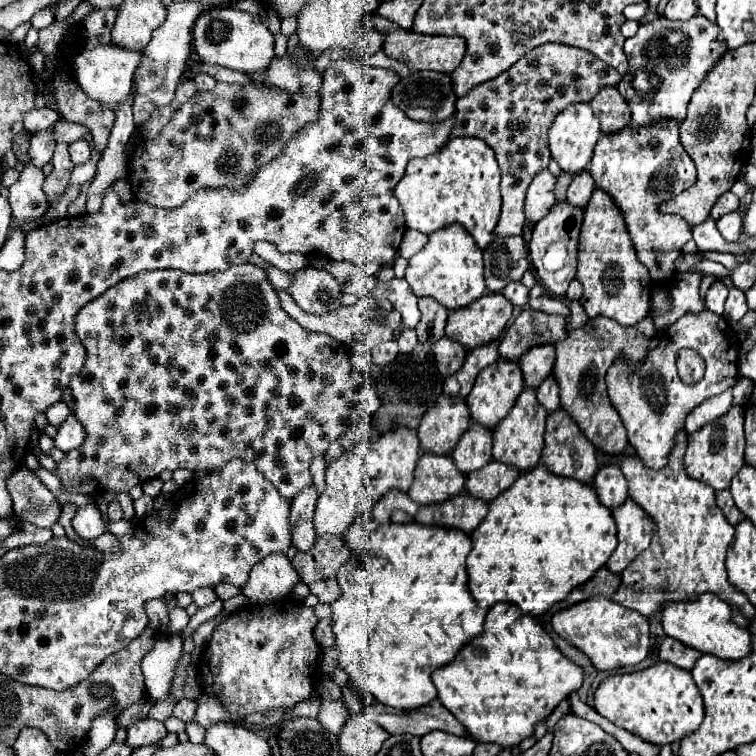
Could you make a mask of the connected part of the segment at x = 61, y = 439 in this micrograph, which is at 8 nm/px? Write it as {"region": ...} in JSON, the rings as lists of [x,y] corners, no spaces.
{"region":[[[74,414],[68,416],[68,420],[58,428],[58,436],[54,438],[54,444],[62,450],[62,452],[70,452],[80,448],[80,444],[84,442],[84,426],[76,420]]]}

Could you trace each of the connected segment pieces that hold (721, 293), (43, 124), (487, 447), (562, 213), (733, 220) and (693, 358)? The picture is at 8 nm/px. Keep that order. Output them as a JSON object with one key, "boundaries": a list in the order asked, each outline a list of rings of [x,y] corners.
{"boundaries":[[[[720,280],[712,282],[712,286],[710,286],[710,290],[708,290],[708,310],[712,310],[714,314],[722,316],[726,298],[728,298],[728,288],[726,288]]],[[[34,108],[22,116],[22,122],[24,122],[24,128],[34,134],[52,126],[58,118],[60,118],[58,112],[52,108]]],[[[470,424],[468,432],[460,436],[460,444],[452,450],[452,458],[462,474],[470,474],[488,460],[492,460],[492,430],[482,424]]],[[[556,202],[550,212],[534,224],[532,240],[528,244],[530,248],[530,258],[536,268],[536,278],[542,282],[542,286],[552,294],[552,296],[564,296],[570,280],[576,276],[576,266],[578,266],[578,240],[580,240],[580,228],[584,220],[584,210],[576,208],[572,204]]],[[[740,210],[730,212],[730,214],[722,216],[722,218],[716,222],[720,234],[722,234],[728,242],[736,242],[736,240],[738,240],[738,236],[740,236],[740,224],[742,224]]],[[[682,349],[679,351],[676,358],[676,366],[678,376],[686,384],[696,384],[704,376],[704,360],[694,350]]]]}

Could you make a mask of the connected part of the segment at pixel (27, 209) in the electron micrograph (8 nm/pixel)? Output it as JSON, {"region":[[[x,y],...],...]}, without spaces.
{"region":[[[26,164],[18,182],[10,186],[10,194],[8,194],[14,226],[20,226],[26,220],[44,216],[48,208],[46,204],[48,200],[44,196],[42,184],[44,184],[44,172],[34,164]]]}

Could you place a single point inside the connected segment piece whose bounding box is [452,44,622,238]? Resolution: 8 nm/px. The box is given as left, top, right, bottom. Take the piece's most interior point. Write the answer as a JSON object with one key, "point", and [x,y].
{"point":[512,113]}

